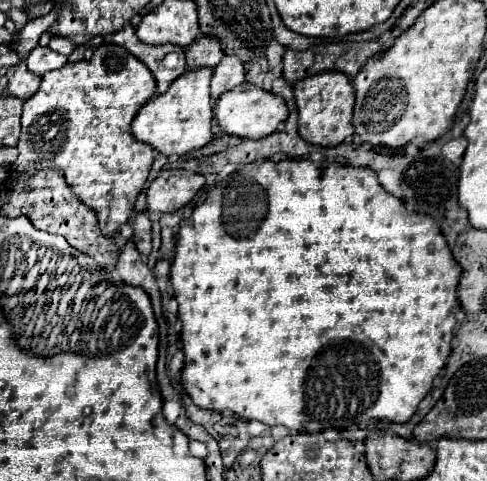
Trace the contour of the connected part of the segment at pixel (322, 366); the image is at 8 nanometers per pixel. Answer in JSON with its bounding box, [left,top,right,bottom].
[169,159,461,433]

